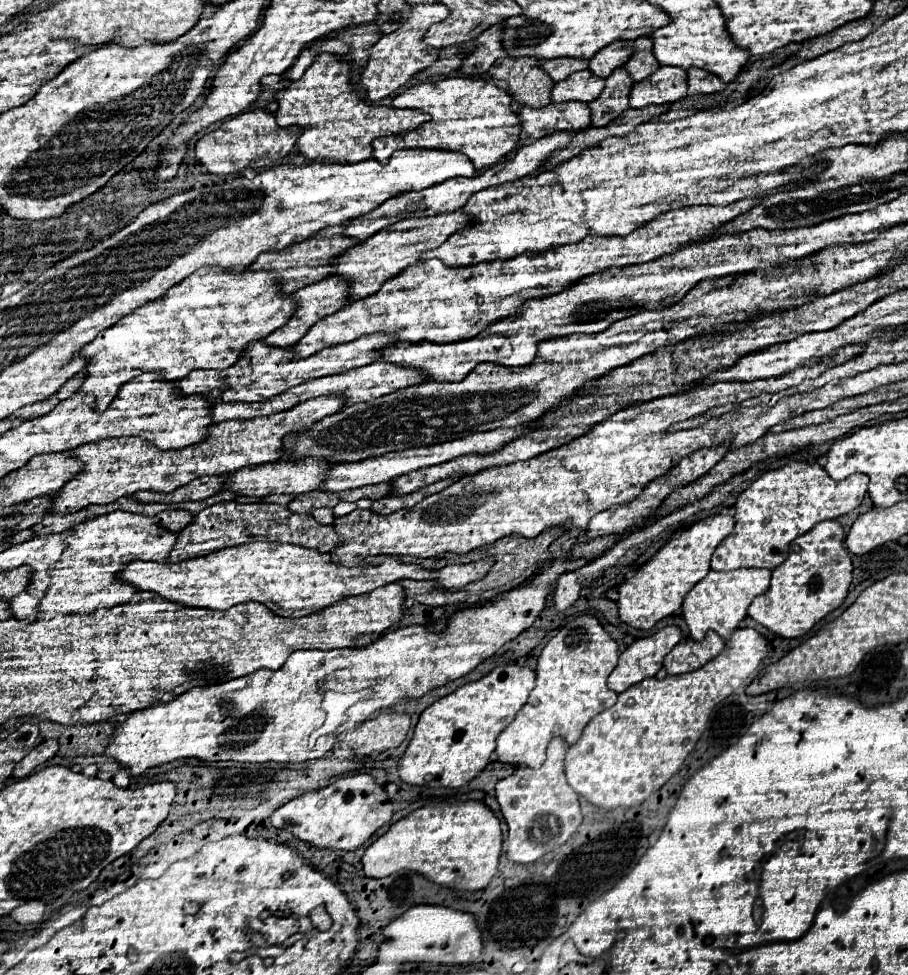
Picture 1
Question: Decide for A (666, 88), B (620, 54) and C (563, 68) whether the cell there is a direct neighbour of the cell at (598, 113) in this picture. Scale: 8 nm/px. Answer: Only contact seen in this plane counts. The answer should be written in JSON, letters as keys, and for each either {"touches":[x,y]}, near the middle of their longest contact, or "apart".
{"A":{"touches":[628,94]},"B":{"touches":[613,70]},"C":"apart"}

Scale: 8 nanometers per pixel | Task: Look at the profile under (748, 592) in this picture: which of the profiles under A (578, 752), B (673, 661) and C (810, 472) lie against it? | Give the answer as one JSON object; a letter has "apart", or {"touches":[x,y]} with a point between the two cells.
{"A":{"touches":[732,634]},"B":{"touches":[706,634]},"C":{"touches":[740,568]}}

